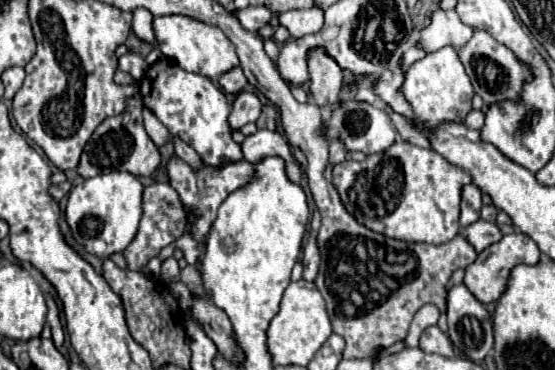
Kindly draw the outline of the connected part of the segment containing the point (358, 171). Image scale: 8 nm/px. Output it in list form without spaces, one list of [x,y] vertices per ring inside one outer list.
[[[395,141],[387,151],[373,153],[365,161],[343,161],[333,167],[333,185],[339,191],[345,209],[365,227],[391,239],[405,243],[431,243],[443,245],[459,233],[459,201],[461,187],[471,183],[471,175],[461,167],[451,165],[435,151],[421,149],[407,141]]]

